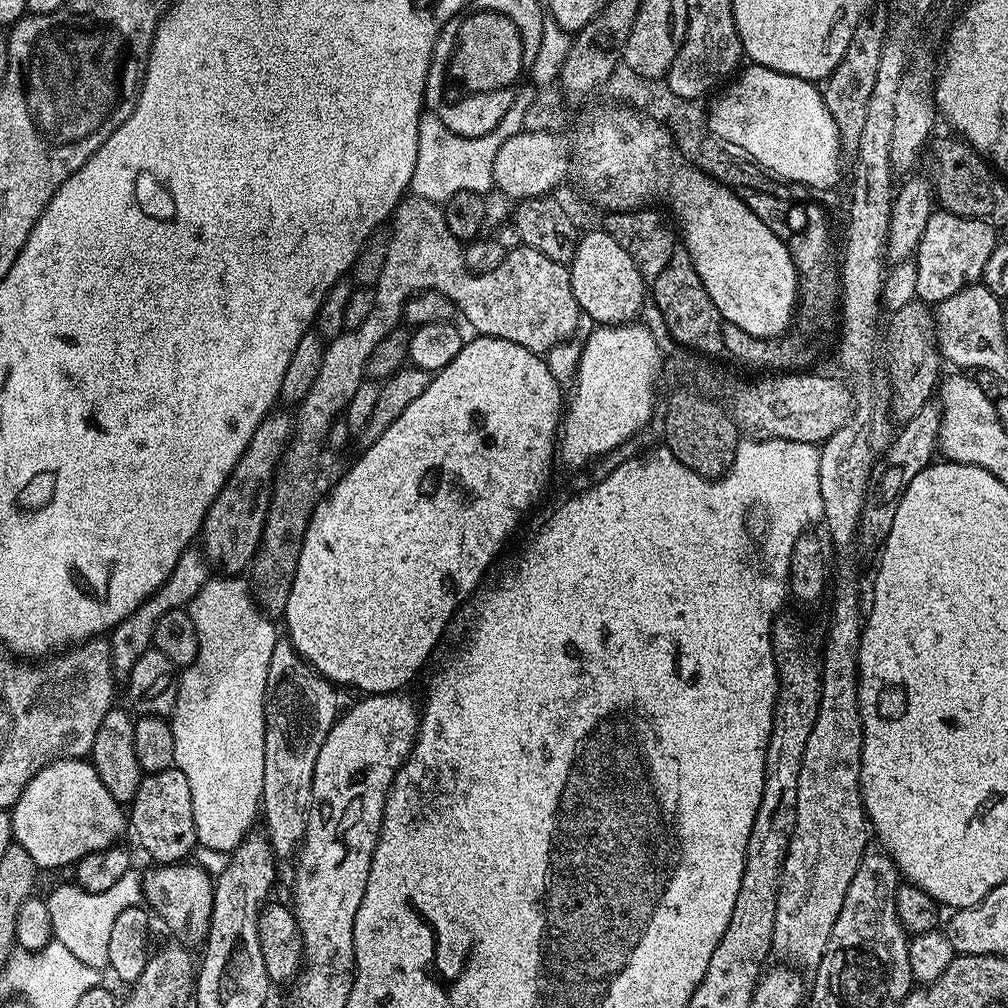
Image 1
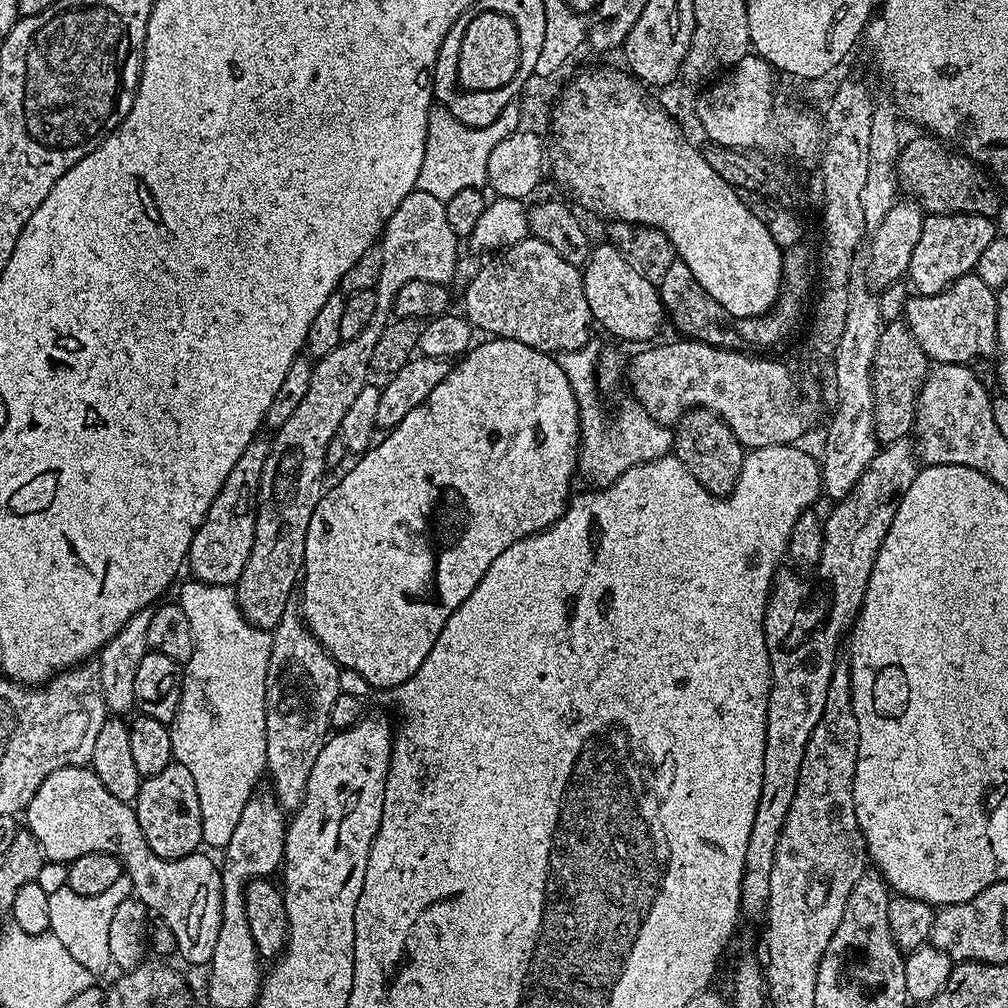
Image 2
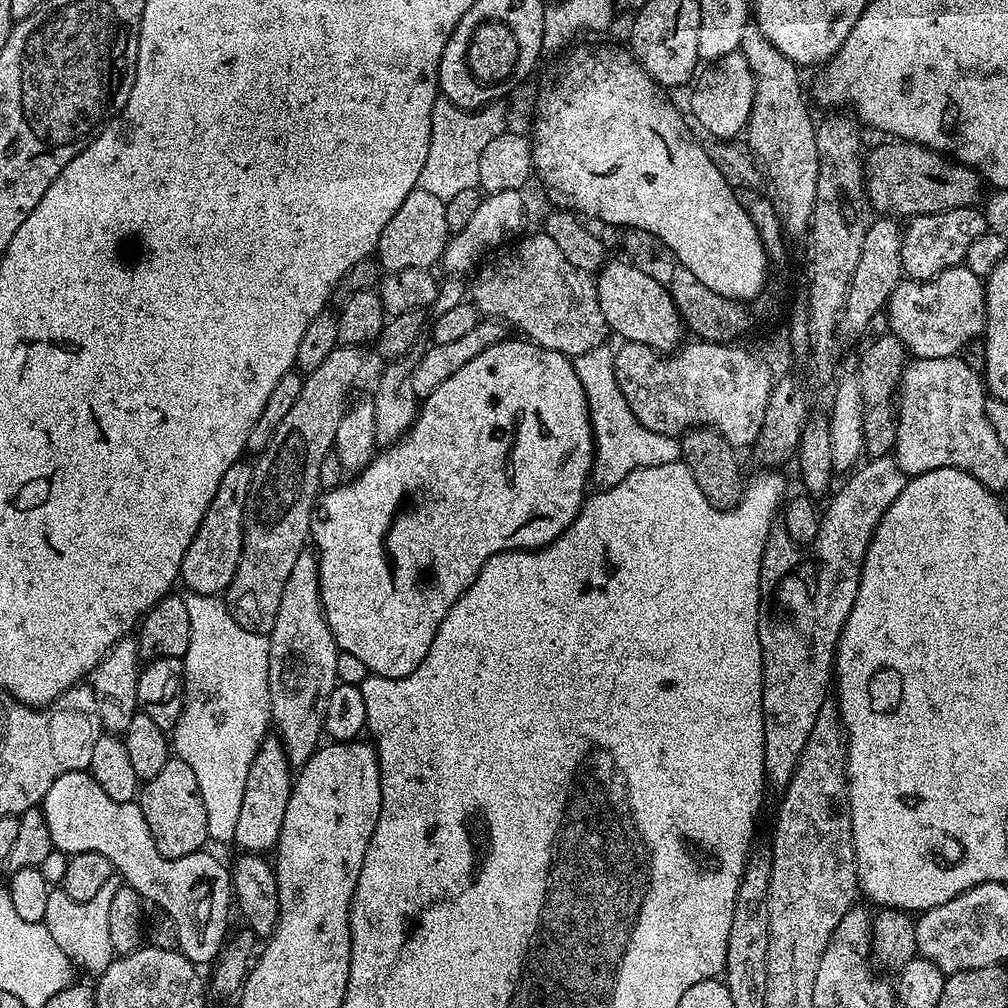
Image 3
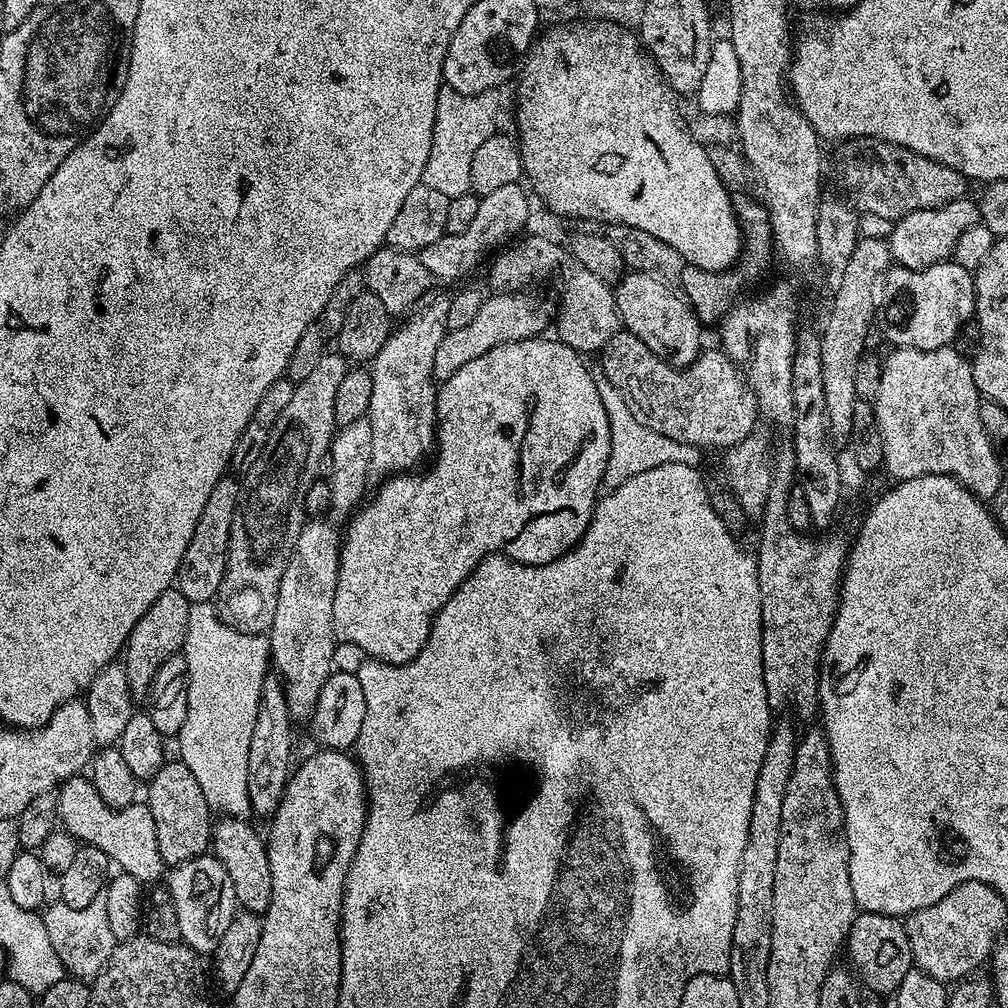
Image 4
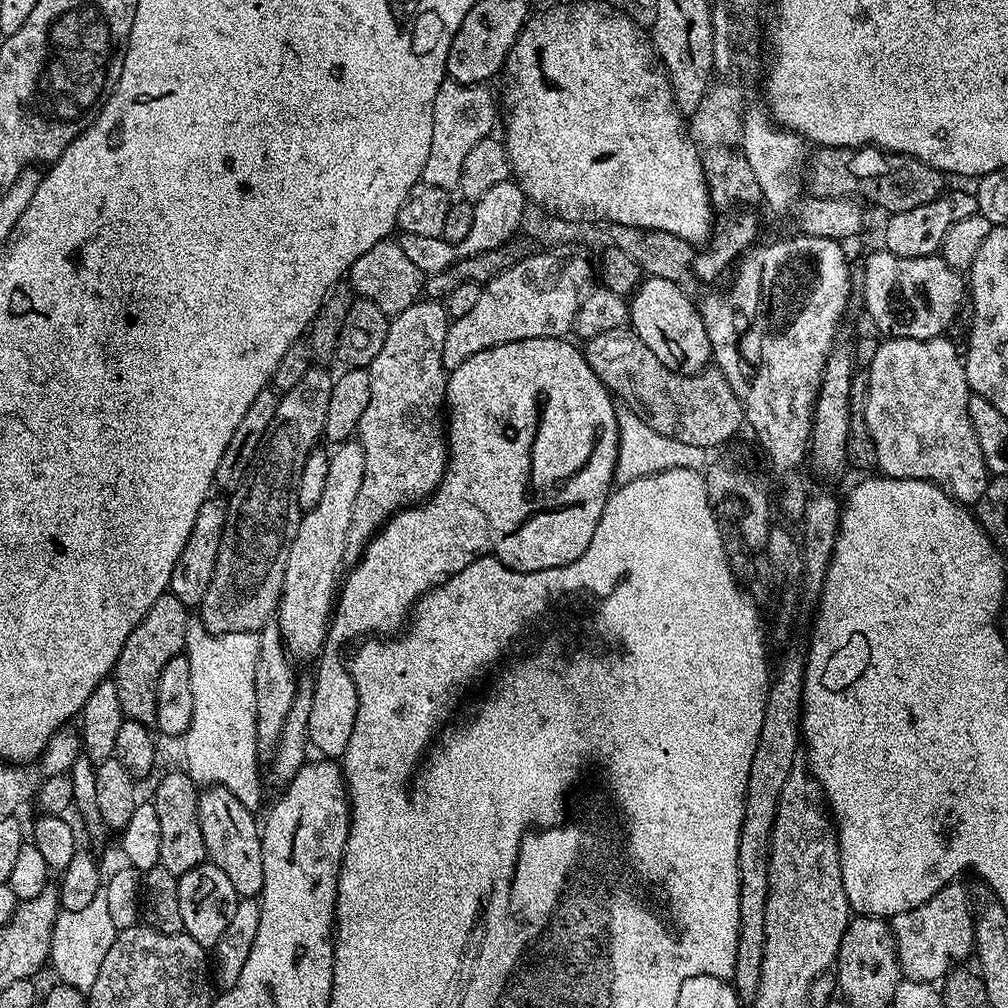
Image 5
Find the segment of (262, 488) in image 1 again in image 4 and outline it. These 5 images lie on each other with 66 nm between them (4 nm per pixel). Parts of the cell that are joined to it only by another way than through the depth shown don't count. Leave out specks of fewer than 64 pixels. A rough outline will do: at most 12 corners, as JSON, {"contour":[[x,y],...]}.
{"contour":[[240,484],[206,498],[174,586],[192,604],[215,601],[226,574]]}

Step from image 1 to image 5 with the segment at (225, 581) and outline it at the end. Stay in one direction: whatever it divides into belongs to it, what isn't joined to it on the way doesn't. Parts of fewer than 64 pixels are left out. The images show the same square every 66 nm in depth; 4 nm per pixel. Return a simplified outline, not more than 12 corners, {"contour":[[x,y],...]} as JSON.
{"contour":[[188,621],[197,785],[256,805],[258,635]]}

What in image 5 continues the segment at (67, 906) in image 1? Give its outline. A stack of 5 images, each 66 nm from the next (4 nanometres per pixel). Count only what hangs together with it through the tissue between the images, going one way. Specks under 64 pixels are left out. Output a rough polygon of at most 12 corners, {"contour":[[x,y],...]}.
{"contour":[[103,894],[52,923],[50,968],[94,986],[118,929]]}

